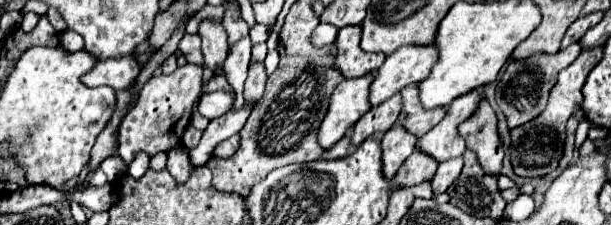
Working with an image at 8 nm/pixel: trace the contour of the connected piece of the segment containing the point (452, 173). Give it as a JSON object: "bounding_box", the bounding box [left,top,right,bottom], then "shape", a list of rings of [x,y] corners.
{"bounding_box":[432,157,462,195],"shape":[[[456,157],[454,161],[444,161],[438,165],[438,171],[432,179],[432,191],[434,195],[438,193],[444,193],[460,175],[462,171],[462,157]]]}

